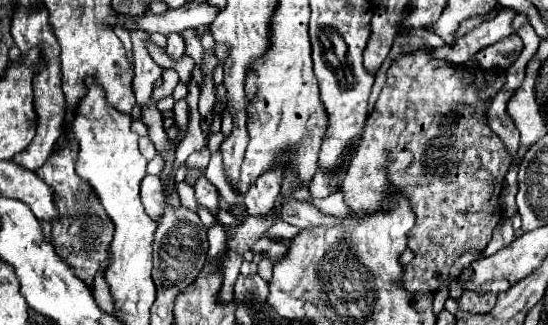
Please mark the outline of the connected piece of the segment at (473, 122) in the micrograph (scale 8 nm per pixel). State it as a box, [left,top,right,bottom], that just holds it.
[341,49,511,293]

